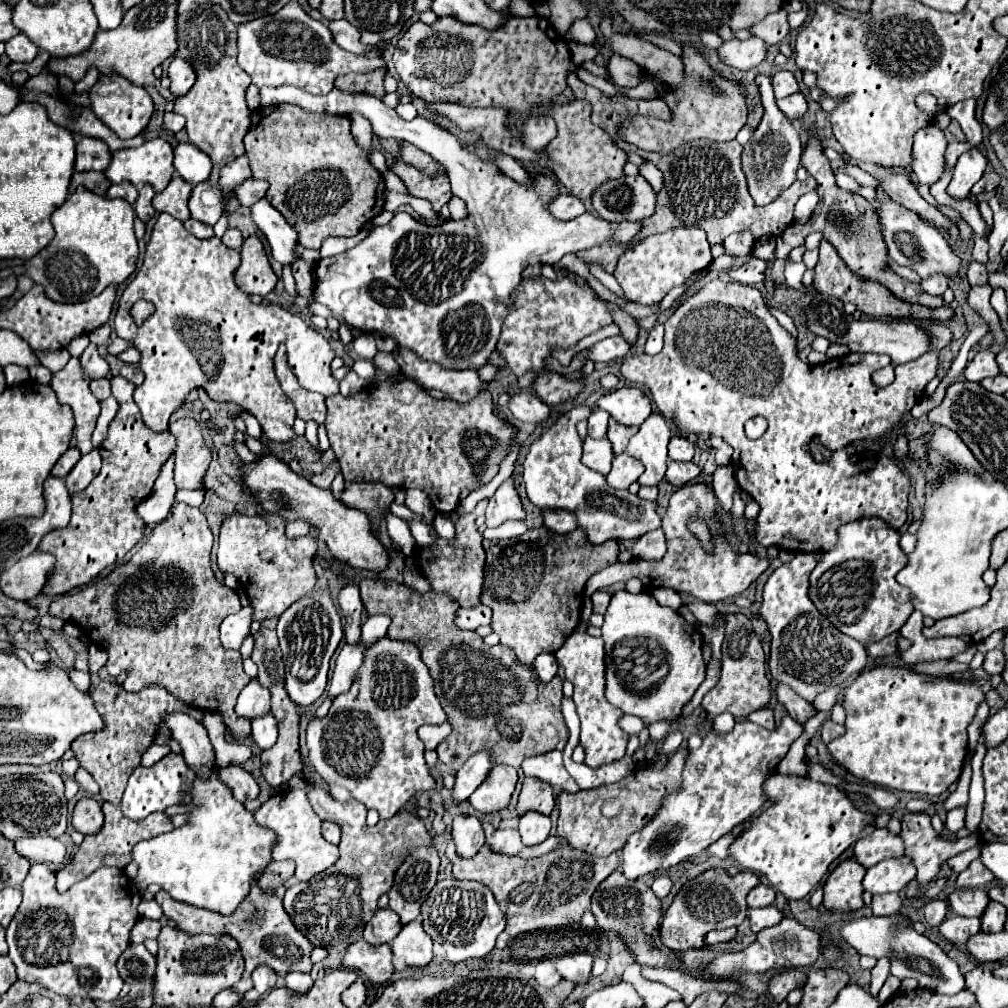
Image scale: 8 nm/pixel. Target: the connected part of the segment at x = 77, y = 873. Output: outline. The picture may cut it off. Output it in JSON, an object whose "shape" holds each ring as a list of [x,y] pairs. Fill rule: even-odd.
{"shape":[[[104,803],[102,805],[102,813],[104,813],[102,829],[96,835],[84,837],[84,841],[78,847],[78,851],[74,853],[72,861],[68,865],[64,865],[64,869],[60,869],[56,873],[56,879],[58,879],[56,887],[58,887],[58,891],[68,891],[74,883],[86,879],[90,873],[94,873],[100,867],[120,867],[120,869],[124,869],[132,861],[132,847],[138,841],[154,839],[154,837],[174,829],[174,825],[172,825],[172,821],[170,821],[170,817],[166,813],[152,813],[146,819],[132,821],[132,819],[122,815],[118,805],[112,805],[112,803]]]}

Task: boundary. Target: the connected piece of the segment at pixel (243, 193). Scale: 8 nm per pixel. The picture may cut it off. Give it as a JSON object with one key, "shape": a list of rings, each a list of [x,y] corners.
{"shape":[[[248,179],[244,181],[238,189],[236,189],[236,197],[240,201],[240,205],[254,205],[256,201],[260,201],[268,191],[268,181],[258,181],[258,179]]]}

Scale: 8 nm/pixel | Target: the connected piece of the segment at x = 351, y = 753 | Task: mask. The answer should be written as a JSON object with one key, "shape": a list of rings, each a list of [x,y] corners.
{"shape":[[[382,637],[376,645],[364,649],[364,665],[356,673],[356,681],[348,693],[338,695],[324,719],[312,719],[308,725],[308,749],[310,765],[326,783],[336,783],[350,791],[352,797],[362,801],[368,809],[376,809],[380,819],[390,819],[398,813],[410,797],[416,793],[432,791],[434,779],[428,773],[424,761],[424,743],[418,739],[416,729],[420,725],[444,723],[446,715],[440,701],[434,695],[434,681],[428,667],[420,659],[420,651],[410,641],[396,641]]]}

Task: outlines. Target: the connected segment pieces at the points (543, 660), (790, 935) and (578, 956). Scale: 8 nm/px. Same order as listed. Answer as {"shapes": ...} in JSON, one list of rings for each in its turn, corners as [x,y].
{"shapes":[[[[542,653],[542,655],[538,655],[536,661],[534,661],[534,669],[536,669],[538,677],[546,683],[546,681],[552,681],[552,677],[556,675],[556,671],[558,671],[558,661],[556,661],[556,657],[550,655],[550,653]]],[[[784,917],[778,925],[760,931],[756,941],[750,947],[746,947],[742,953],[716,957],[710,963],[708,973],[710,975],[736,975],[740,971],[764,973],[768,969],[782,969],[782,967],[810,967],[818,959],[818,953],[820,953],[820,933],[800,925],[792,917]]],[[[572,952],[568,955],[559,957],[556,960],[556,969],[562,975],[562,979],[568,979],[572,983],[584,983],[590,979],[594,957],[588,953]]]]}

